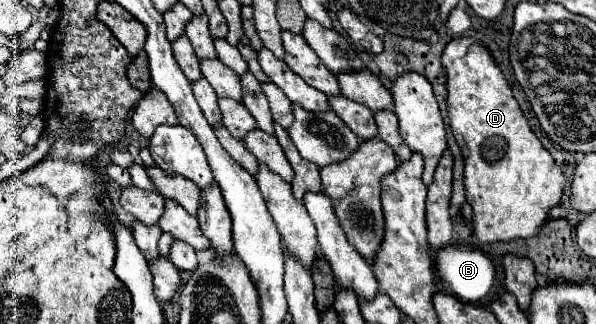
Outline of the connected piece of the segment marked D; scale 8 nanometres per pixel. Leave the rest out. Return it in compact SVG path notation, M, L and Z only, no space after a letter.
M457 37L445 47L441 63L449 87L449 125L465 157L465 197L473 207L477 239L495 243L537 235L549 211L561 201L565 187L561 167L531 131L485 45L473 37Z

